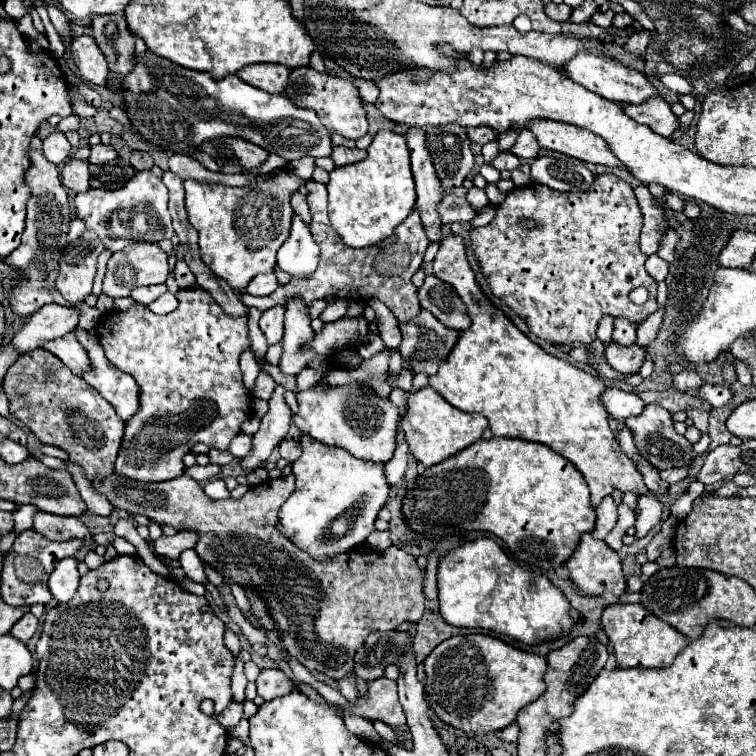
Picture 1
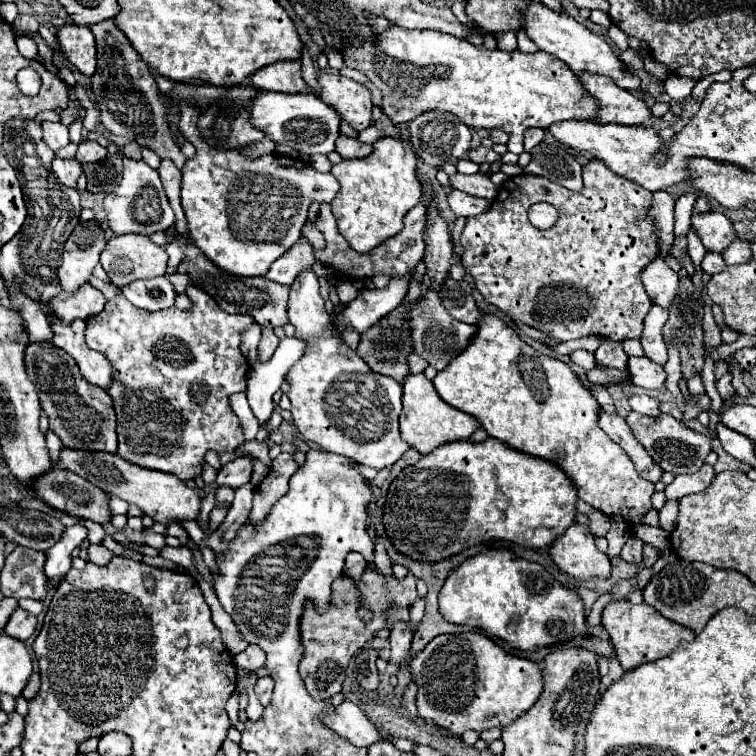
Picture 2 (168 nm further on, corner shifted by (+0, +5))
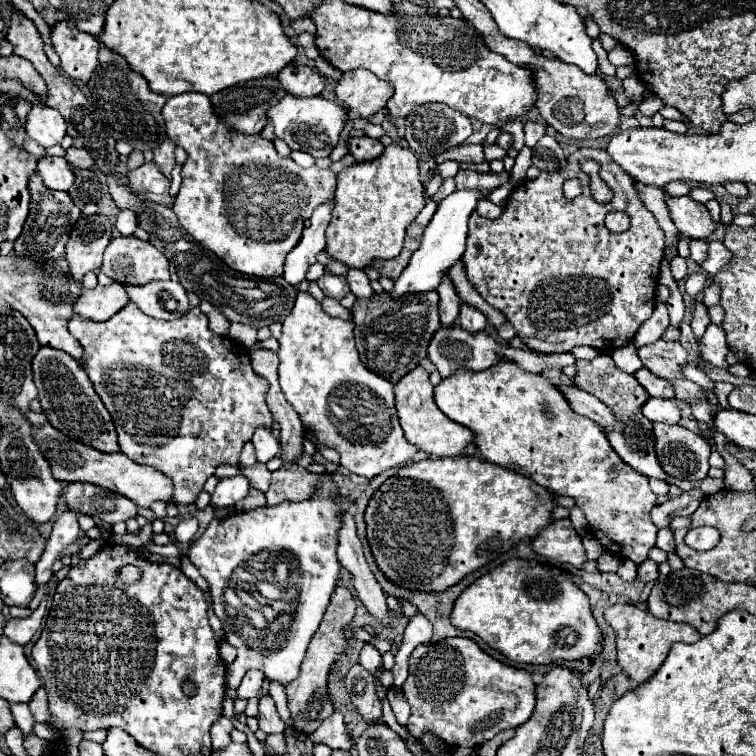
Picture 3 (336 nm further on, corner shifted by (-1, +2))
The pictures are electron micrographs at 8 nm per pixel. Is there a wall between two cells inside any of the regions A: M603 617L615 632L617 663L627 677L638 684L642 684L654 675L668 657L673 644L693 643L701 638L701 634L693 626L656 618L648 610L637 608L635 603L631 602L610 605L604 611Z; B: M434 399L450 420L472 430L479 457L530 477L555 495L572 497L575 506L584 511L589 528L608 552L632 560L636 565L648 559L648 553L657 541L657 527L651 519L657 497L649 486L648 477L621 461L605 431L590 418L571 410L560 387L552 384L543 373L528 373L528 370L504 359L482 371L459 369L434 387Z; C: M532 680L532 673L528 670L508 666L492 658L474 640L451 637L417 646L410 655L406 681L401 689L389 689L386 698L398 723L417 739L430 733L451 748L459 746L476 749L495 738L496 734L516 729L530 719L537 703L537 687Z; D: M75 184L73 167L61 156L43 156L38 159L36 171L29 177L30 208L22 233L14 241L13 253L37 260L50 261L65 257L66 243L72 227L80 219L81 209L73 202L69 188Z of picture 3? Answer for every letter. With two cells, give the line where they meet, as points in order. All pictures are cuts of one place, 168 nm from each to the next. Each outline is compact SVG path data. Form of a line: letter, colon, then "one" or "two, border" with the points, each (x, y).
A: one
B: one
C: two, border (400, 689), (410, 707), (406, 723), (407, 728)
D: two, border (36, 170), (48, 188), (66, 191)

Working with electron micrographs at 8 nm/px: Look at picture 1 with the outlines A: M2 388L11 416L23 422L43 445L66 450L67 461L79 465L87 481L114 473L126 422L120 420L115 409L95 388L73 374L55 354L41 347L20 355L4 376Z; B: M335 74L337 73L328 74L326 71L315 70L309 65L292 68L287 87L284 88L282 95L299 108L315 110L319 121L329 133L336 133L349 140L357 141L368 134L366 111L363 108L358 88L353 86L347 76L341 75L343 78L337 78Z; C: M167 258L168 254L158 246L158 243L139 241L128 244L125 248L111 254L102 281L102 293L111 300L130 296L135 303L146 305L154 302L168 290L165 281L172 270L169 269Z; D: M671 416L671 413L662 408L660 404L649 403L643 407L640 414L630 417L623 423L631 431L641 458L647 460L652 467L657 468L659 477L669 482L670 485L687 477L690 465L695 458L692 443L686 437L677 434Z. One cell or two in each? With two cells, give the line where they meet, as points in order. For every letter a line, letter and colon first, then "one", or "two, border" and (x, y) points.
A: one
B: one
C: two, border (164, 284), (137, 286), (130, 292), (130, 295)
D: two, border (689, 466), (674, 465), (659, 471)

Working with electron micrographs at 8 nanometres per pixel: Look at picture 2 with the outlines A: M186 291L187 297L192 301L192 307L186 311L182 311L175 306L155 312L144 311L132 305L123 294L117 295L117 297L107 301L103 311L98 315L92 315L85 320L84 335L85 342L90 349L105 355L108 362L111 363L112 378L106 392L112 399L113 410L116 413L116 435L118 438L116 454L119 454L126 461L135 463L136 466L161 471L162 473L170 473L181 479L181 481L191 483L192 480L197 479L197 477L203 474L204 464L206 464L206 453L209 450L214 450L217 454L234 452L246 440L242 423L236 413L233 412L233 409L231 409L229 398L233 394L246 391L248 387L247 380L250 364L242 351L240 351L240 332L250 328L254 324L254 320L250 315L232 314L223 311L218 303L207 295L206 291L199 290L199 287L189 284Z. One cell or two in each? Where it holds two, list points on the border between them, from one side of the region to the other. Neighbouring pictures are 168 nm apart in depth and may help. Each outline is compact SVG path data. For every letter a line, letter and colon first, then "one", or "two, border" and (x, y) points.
A: one

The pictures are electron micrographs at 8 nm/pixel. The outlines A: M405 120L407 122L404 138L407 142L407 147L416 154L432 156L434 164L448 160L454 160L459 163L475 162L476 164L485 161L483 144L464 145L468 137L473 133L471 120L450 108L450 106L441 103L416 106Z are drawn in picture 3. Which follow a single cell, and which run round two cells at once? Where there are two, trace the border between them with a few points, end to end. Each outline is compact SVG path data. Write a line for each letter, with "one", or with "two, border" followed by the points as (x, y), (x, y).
A: two, border (463, 145), (439, 153), (433, 159)

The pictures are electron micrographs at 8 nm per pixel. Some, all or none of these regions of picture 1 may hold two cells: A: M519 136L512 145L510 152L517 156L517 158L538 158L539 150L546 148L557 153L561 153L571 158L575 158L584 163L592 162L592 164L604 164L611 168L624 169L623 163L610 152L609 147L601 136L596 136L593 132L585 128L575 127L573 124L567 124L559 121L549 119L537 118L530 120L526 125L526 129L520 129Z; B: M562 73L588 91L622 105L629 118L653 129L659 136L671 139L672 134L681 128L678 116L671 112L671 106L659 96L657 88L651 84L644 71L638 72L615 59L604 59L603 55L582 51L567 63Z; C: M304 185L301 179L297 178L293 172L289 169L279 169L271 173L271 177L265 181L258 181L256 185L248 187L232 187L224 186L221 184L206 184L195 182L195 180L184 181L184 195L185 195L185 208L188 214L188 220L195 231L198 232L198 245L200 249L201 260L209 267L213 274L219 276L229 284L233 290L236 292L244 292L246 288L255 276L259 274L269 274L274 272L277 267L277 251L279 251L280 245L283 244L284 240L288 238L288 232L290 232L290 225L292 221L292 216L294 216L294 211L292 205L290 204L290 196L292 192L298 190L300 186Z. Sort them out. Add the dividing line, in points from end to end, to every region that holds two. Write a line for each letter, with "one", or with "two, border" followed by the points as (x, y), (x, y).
A: two, border (525, 129), (531, 132), (539, 149)
B: two, border (659, 97), (650, 98), (642, 104), (621, 104)
C: one

